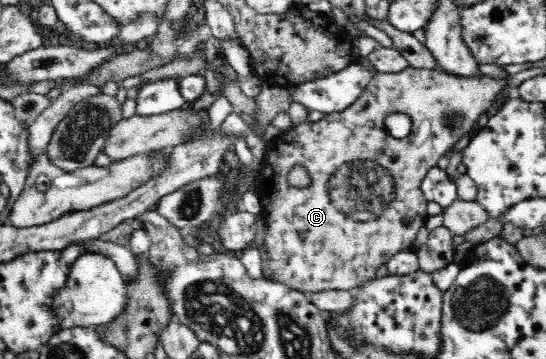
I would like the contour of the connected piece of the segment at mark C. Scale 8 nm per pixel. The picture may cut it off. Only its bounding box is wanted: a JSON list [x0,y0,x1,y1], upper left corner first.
[258,66,511,295]

